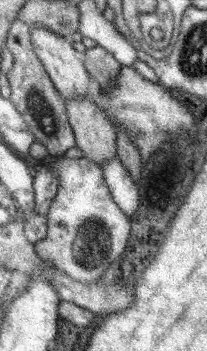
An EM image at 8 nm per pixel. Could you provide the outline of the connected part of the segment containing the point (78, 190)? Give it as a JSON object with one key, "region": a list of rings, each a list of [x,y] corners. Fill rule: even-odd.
{"region":[[[49,159],[43,163],[57,177],[57,195],[49,203],[45,221],[47,235],[35,243],[35,253],[53,269],[63,271],[77,283],[95,283],[95,279],[125,251],[129,221],[105,183],[103,169],[89,159]]]}

